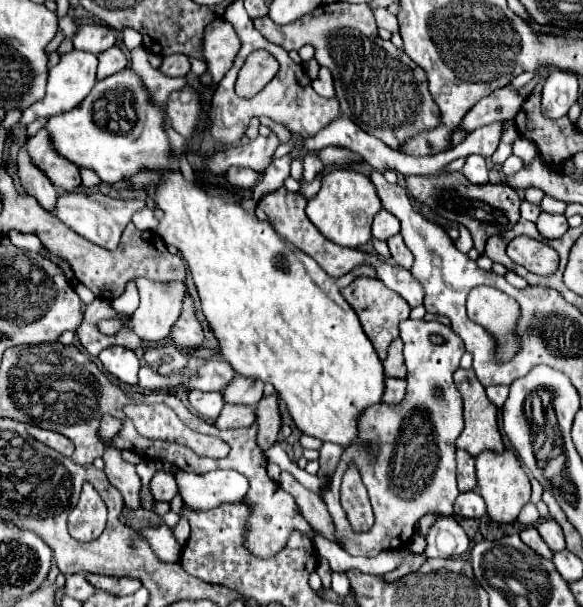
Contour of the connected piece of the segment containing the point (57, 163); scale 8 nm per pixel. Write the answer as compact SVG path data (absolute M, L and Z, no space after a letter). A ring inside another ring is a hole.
M41 129L27 141L27 151L35 165L51 179L51 183L59 191L75 191L81 185L79 167L69 159L61 159L61 155L53 149L49 131Z

